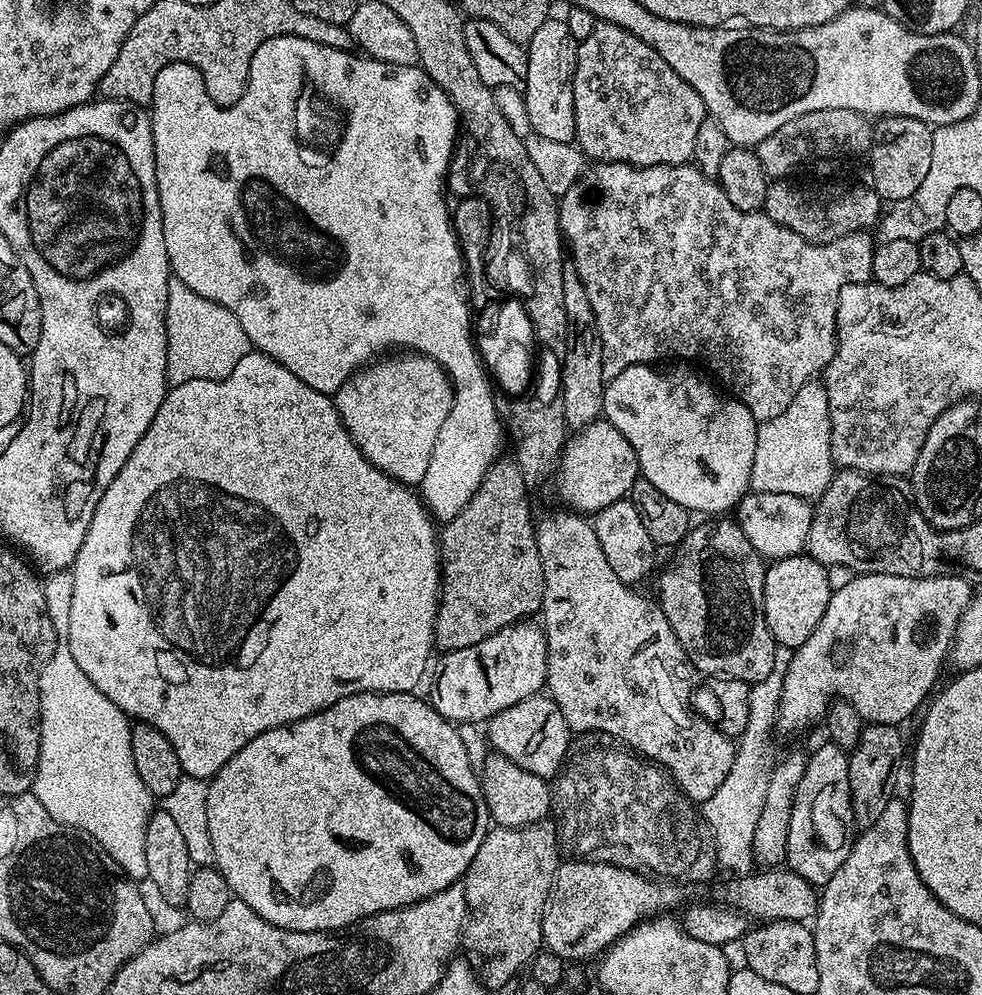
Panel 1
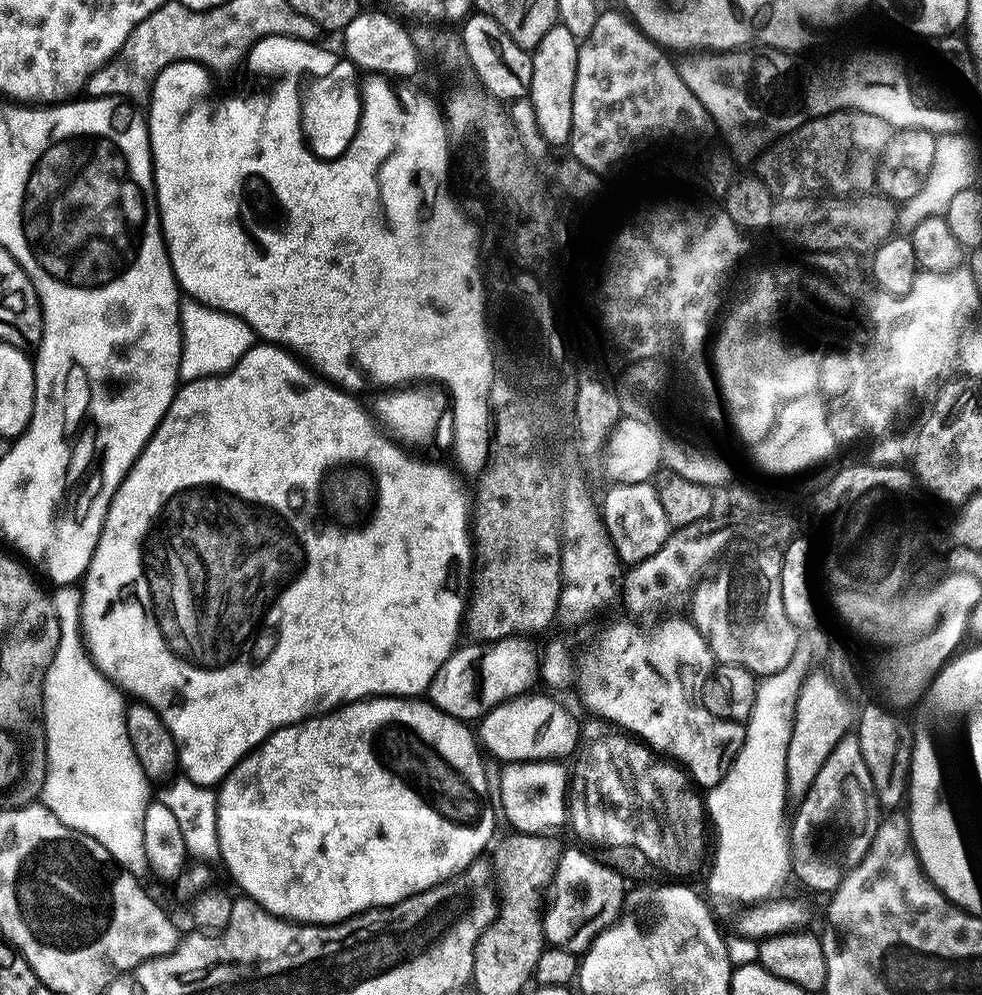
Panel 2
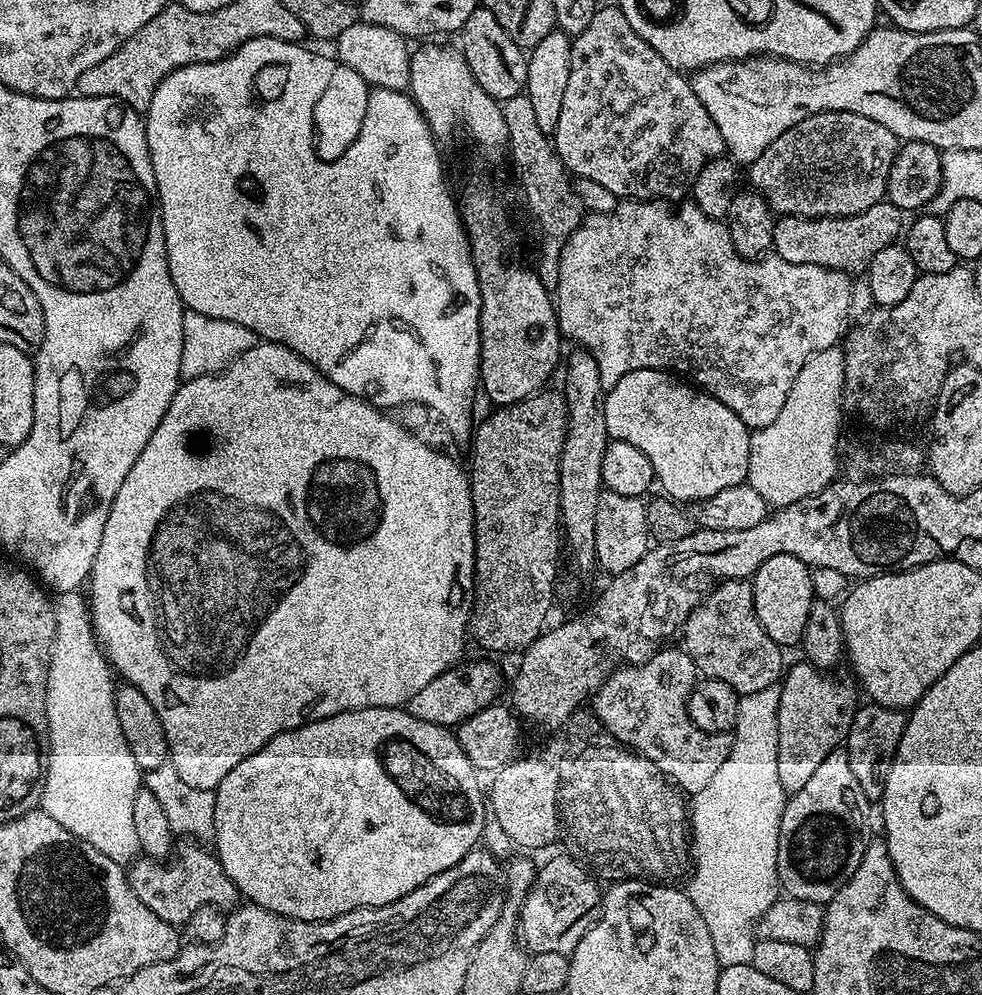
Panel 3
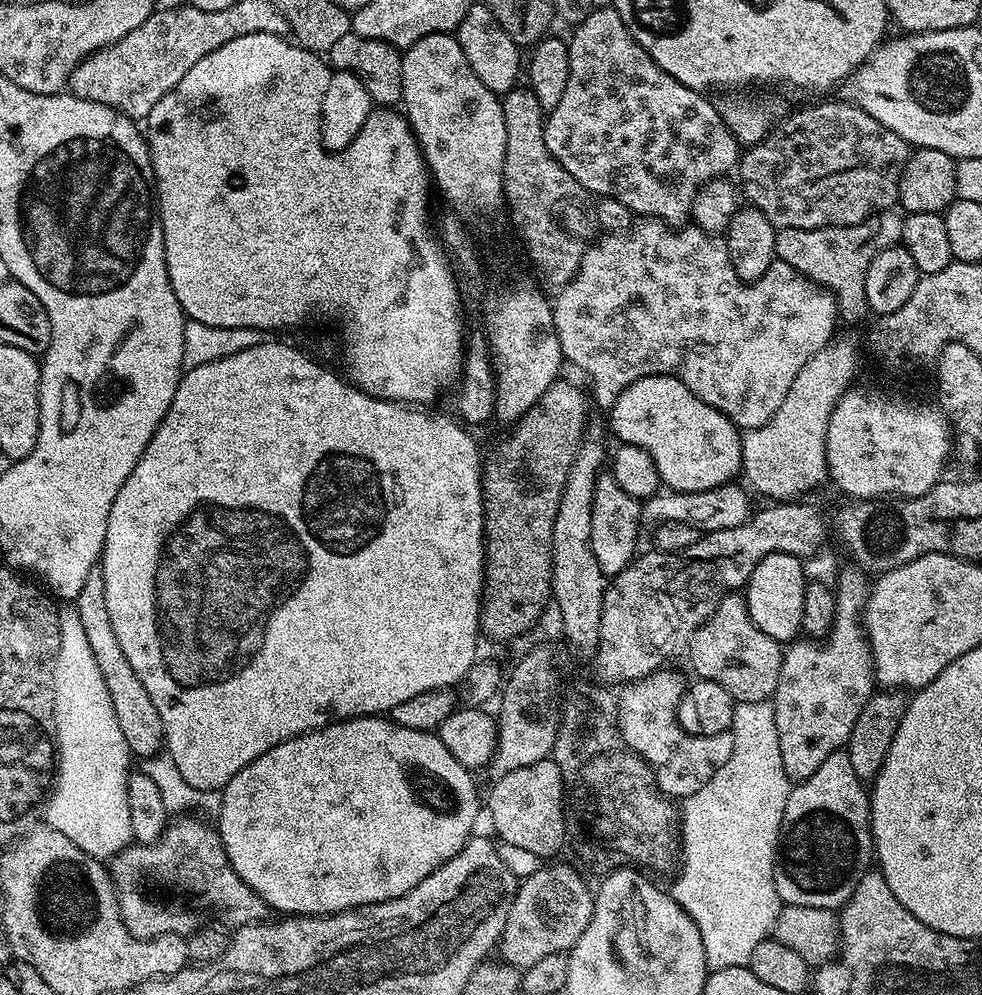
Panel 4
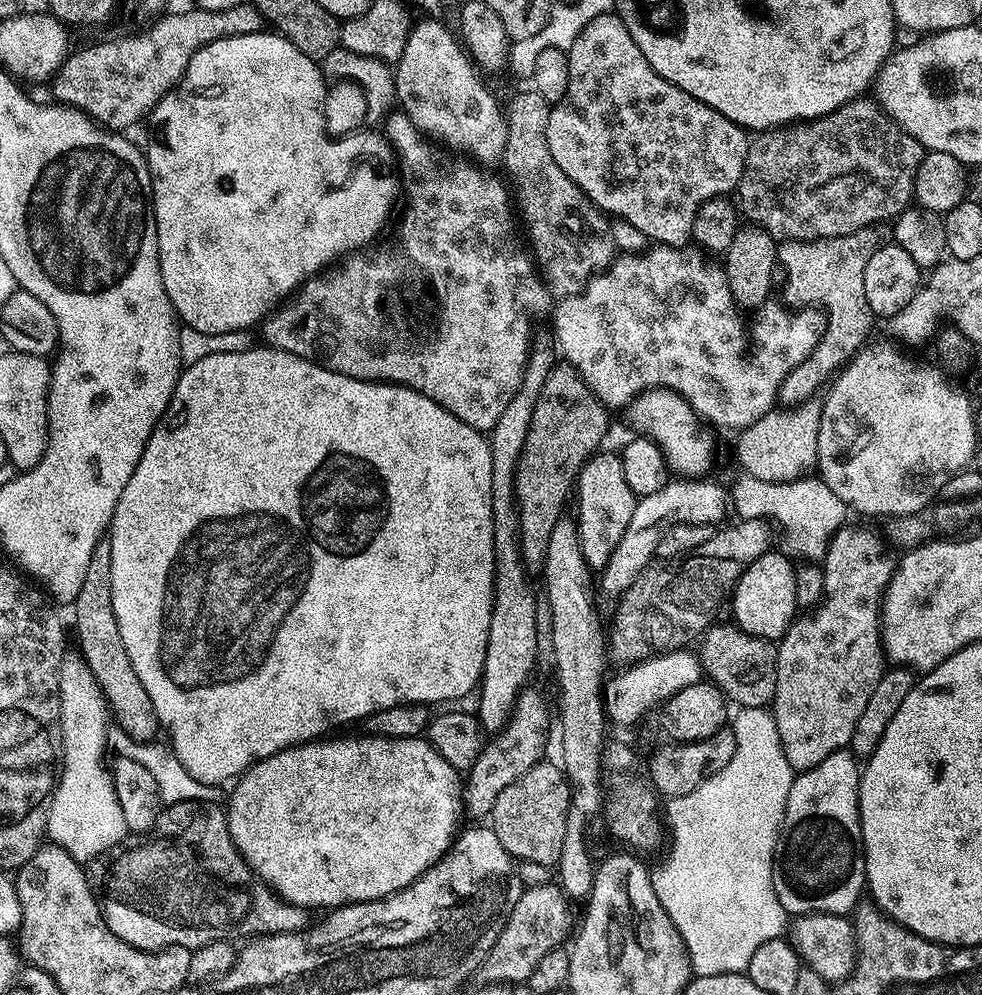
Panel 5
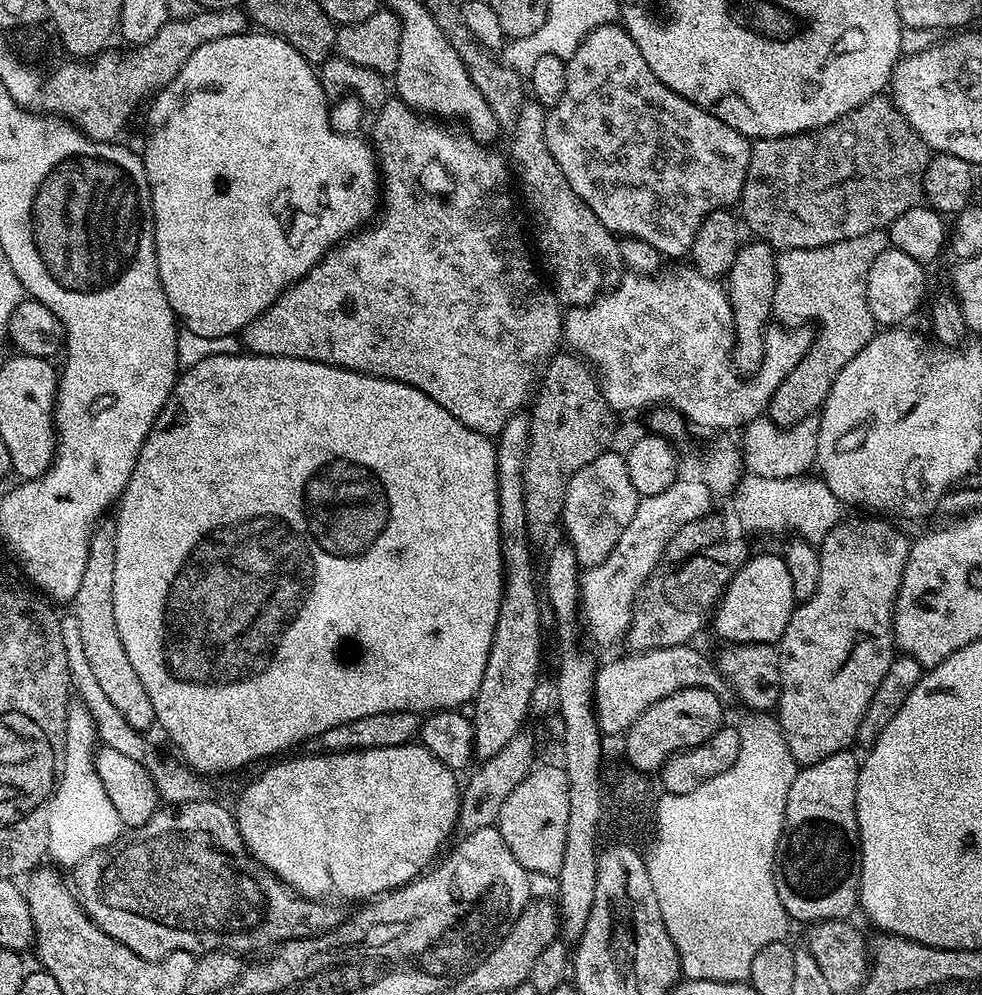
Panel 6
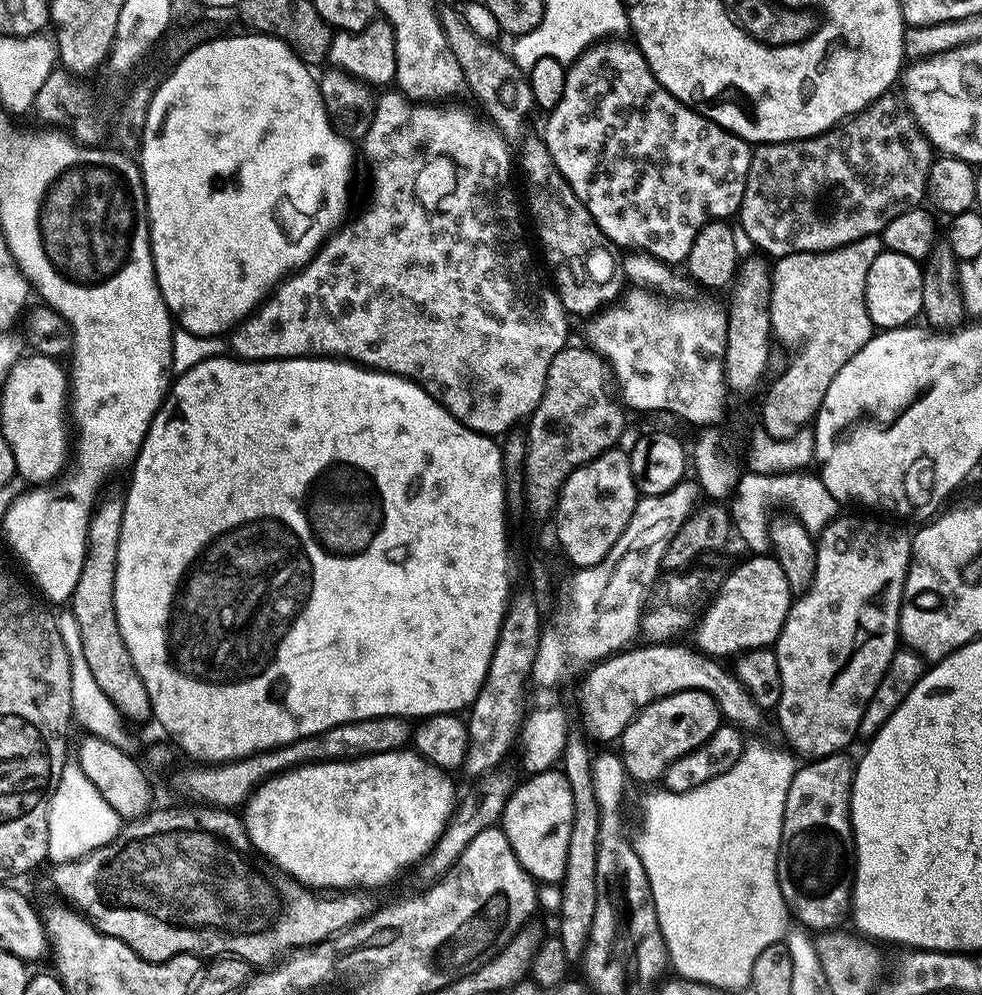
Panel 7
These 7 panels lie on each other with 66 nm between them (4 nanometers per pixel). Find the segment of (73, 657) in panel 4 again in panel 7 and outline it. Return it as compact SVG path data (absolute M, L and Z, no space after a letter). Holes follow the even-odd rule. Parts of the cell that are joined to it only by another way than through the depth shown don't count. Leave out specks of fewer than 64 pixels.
M76 762L65 763L48 811L48 860L53 865L82 860L120 833L122 819Z

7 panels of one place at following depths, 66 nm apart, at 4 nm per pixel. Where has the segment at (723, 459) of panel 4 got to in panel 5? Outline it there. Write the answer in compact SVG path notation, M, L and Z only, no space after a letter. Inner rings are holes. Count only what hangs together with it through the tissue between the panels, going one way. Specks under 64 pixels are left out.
M667 388L649 389L634 398L624 414L635 435L653 440L659 446L671 473L682 478L700 478L709 473L716 452L712 430L680 393Z

